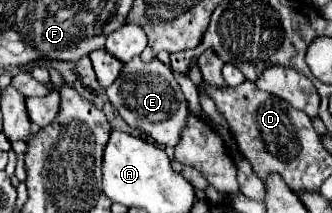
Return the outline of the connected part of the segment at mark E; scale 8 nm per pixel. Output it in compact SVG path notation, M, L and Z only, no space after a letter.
M141 57L131 59L123 65L119 77L113 81L113 85L107 89L107 97L113 103L113 107L119 111L119 115L133 127L151 137L157 145L163 147L175 147L179 141L179 135L183 131L183 125L187 121L187 101L167 65L161 61L149 61L145 63Z

